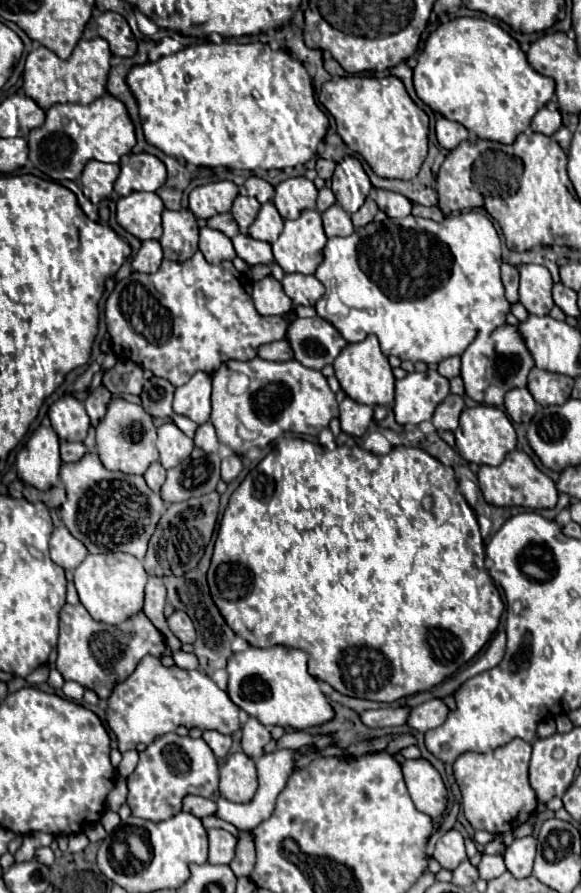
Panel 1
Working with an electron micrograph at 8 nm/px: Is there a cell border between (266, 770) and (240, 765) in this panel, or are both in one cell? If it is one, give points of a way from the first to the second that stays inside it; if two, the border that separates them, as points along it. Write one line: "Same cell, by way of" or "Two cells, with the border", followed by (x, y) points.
Two cells, with the border (217, 796), (224, 797), (233, 803), (248, 803), (251, 801), (258, 788), (255, 760)

